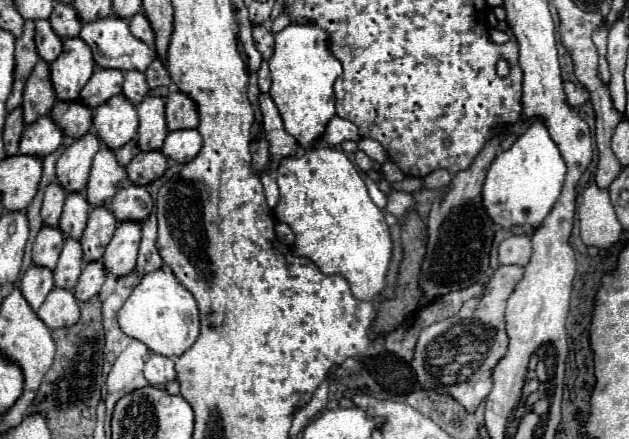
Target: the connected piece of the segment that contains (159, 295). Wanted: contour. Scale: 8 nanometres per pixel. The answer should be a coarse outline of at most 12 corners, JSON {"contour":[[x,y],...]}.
{"contour":[[169,267],[147,273],[119,325],[179,357],[199,335],[193,295]]}

